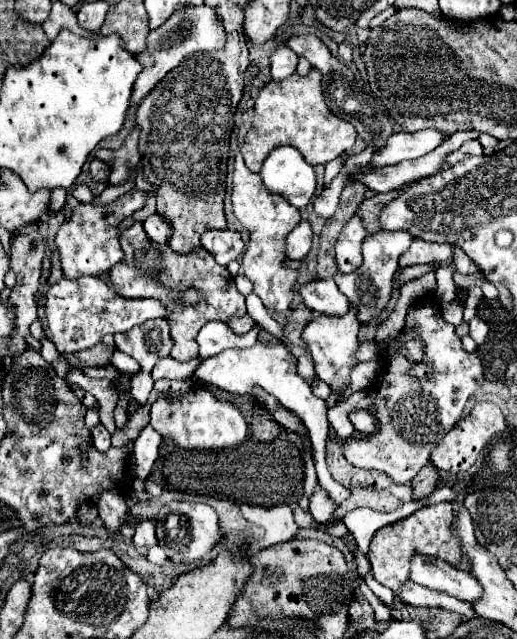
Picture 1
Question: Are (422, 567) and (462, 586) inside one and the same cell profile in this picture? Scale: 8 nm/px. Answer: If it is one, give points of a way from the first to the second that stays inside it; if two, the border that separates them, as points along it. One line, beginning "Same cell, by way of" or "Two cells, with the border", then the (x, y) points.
Same cell, by way of (462, 588)

